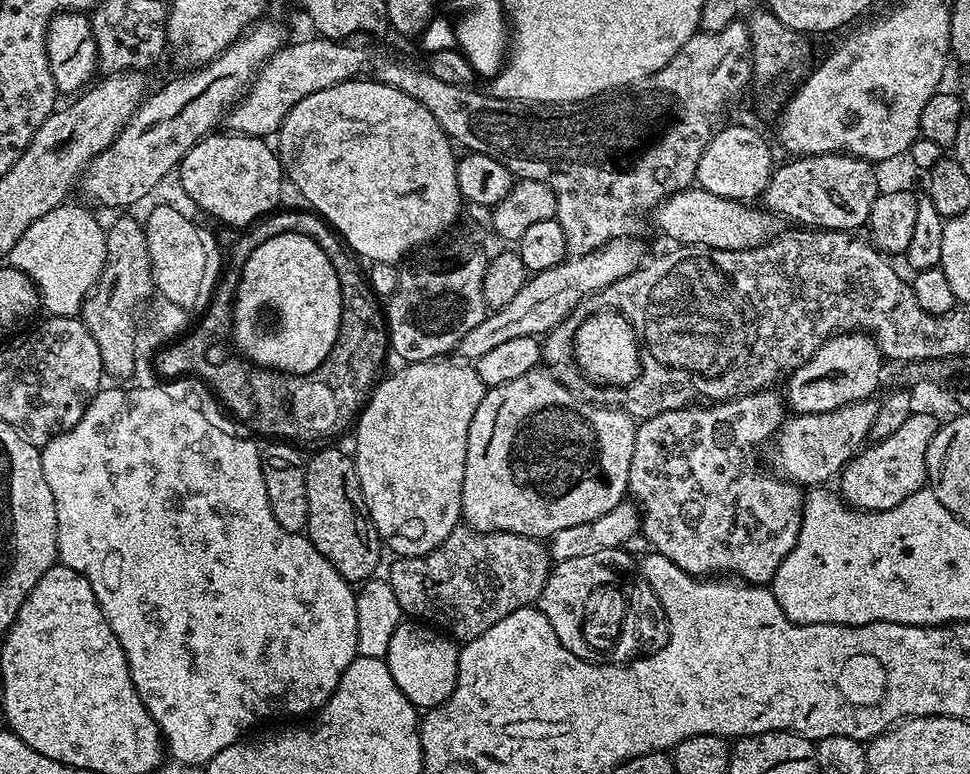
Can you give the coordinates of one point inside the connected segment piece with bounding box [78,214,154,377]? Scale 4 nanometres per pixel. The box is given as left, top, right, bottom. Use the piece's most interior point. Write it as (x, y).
(126, 280)

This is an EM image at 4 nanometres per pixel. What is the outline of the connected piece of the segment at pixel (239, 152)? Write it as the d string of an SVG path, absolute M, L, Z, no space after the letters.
M209 134L204 137L204 139L198 141L196 145L190 149L186 155L180 160L178 165L178 176L180 172L180 188L201 208L204 212L209 212L216 220L221 220L224 224L244 224L243 226L251 226L261 218L269 215L277 207L276 204L280 200L280 191L286 188L286 177L284 175L284 169L280 167L279 155L268 145L269 141L267 139L261 138L259 136L242 136L239 134L223 134L224 136L216 136L217 134Z

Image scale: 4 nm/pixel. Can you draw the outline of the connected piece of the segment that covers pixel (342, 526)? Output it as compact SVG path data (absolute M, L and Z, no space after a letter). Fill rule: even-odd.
M324 446L304 464L306 474L306 506L308 526L306 535L312 544L353 586L360 586L377 575L382 541L368 516L366 502L362 498L362 486L358 482L356 461L336 446Z

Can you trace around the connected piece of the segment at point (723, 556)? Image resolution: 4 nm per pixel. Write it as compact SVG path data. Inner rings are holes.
M763 390L761 392L748 392L737 395L735 400L721 400L719 402L696 402L687 408L670 410L658 414L649 420L639 421L636 425L636 437L634 438L634 458L630 458L630 478L628 479L628 491L631 499L638 505L642 519L640 521L640 532L642 536L652 543L655 551L661 552L674 566L686 570L692 576L701 578L712 578L717 574L727 574L732 578L739 578L745 584L758 584L761 586L771 585L778 566L794 550L798 542L800 528L804 525L804 492L801 485L792 483L791 480L781 478L779 475L767 476L764 472L756 472L752 465L752 451L759 444L764 444L775 437L780 423L786 418L786 404L776 390Z

